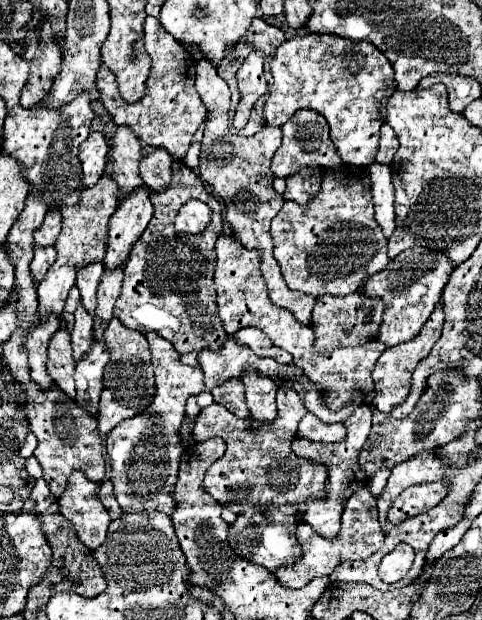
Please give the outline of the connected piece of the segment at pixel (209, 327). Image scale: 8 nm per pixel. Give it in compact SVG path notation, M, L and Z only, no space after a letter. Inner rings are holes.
M173 161L171 183L165 191L149 191L155 207L153 219L141 239L133 245L131 257L125 263L125 281L121 297L115 303L115 317L129 329L139 333L157 331L163 339L173 343L177 353L199 353L203 349L219 351L227 333L217 317L217 293L213 287L215 271L215 241L223 231L223 207L205 189L203 181L183 163ZM189 199L205 201L211 211L211 223L201 235L177 235L173 239L161 237L161 229L173 229L177 211Z

